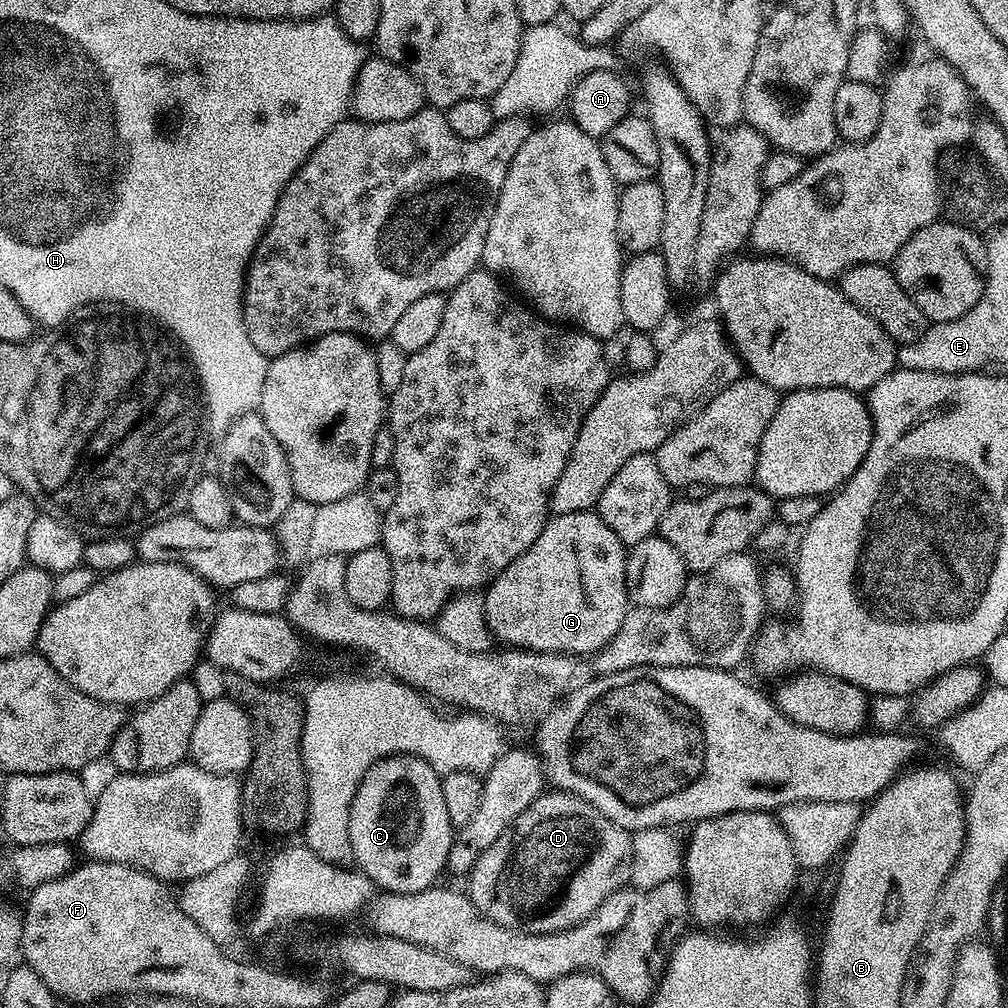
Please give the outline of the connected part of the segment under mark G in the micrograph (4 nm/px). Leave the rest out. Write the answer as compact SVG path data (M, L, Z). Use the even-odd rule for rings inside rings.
M595 511L553 515L542 534L487 585L484 596L489 627L508 642L549 654L595 654L612 641L626 618L630 601L624 581L626 546Z

